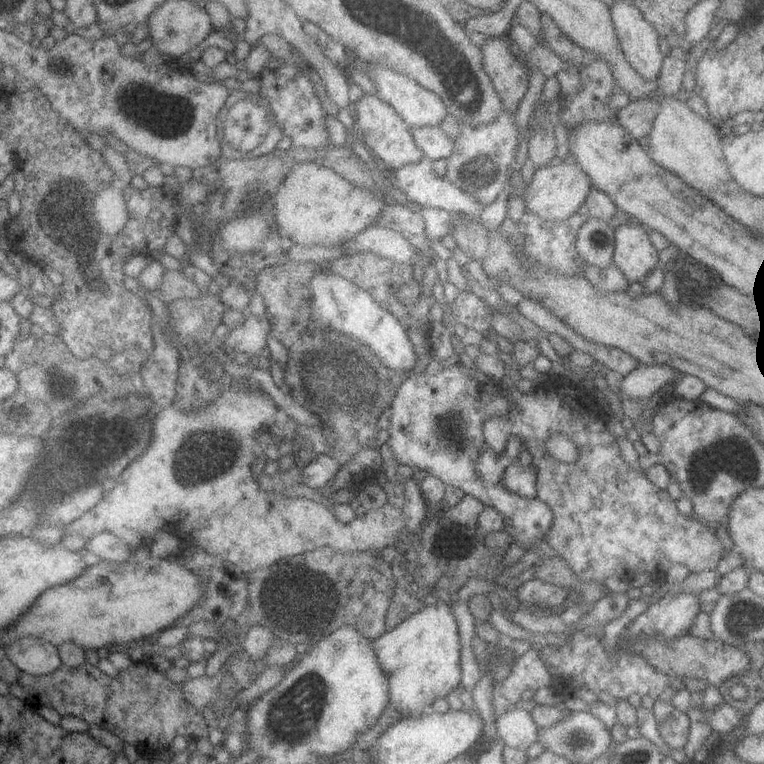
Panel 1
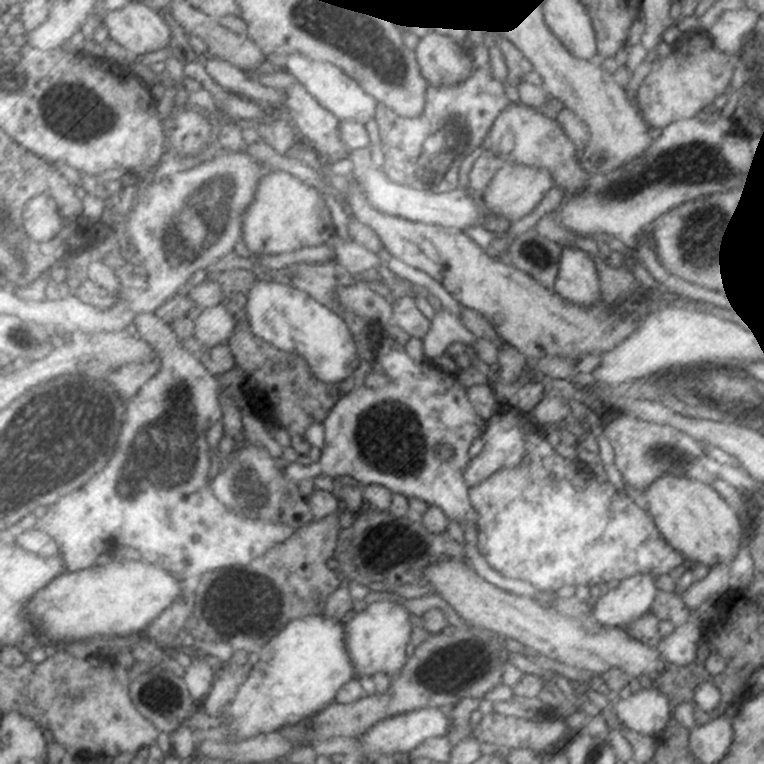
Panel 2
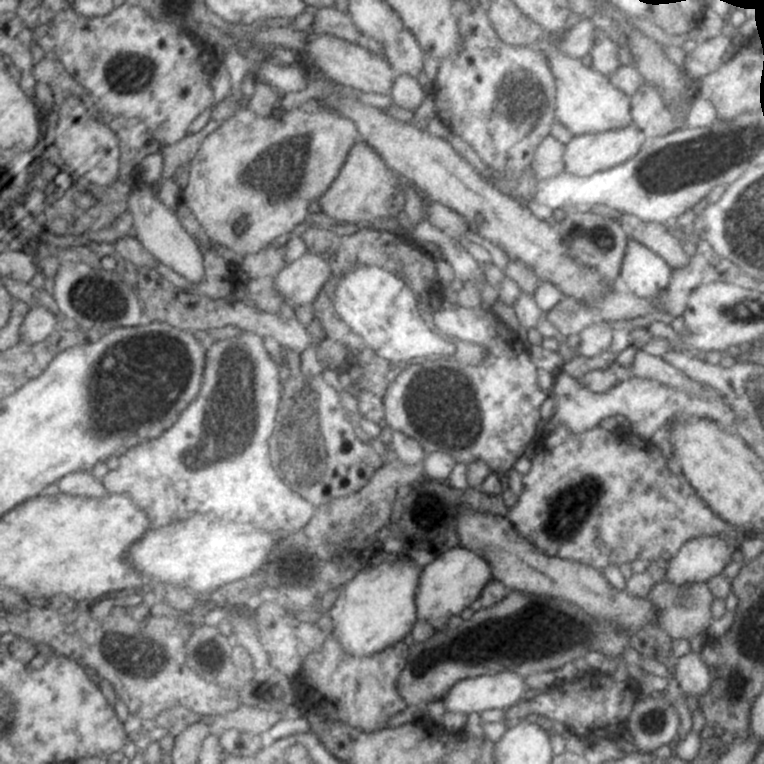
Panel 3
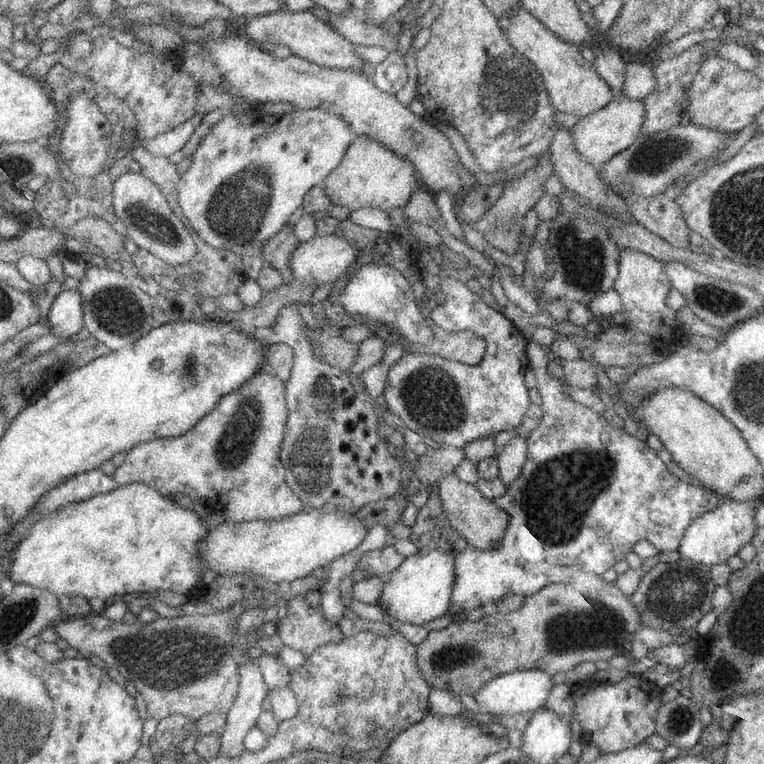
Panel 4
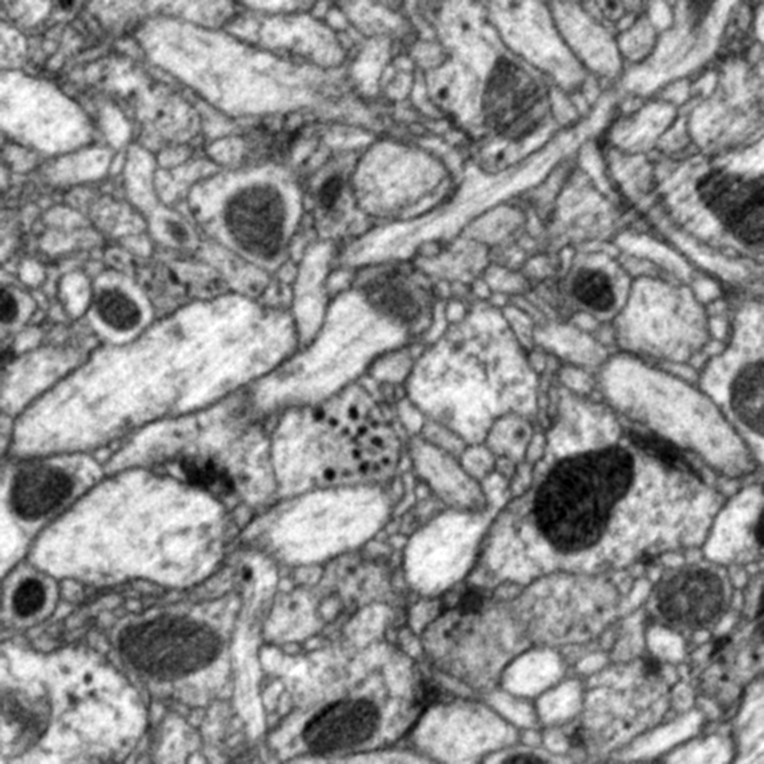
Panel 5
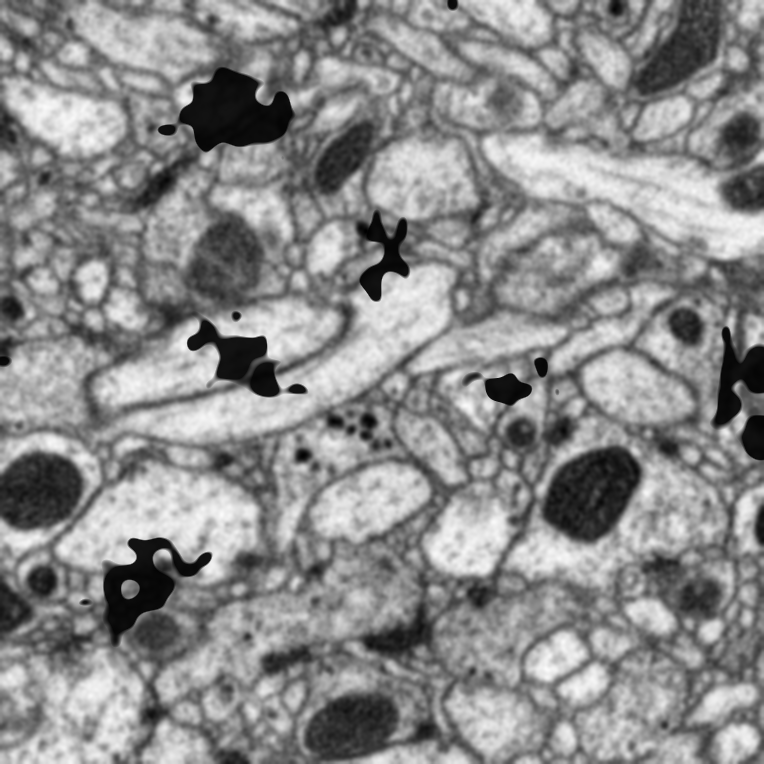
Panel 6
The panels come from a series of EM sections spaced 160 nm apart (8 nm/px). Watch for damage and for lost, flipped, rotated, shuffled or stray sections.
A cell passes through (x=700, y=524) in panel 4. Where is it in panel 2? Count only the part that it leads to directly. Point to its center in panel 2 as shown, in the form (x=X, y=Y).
(x=632, y=598)

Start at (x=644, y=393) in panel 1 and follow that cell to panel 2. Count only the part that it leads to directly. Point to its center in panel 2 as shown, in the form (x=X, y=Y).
(x=672, y=337)

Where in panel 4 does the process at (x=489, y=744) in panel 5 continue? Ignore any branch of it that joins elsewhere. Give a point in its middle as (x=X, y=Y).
(x=433, y=756)

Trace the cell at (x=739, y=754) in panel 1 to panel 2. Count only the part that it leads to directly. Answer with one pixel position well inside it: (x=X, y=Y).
(x=709, y=744)

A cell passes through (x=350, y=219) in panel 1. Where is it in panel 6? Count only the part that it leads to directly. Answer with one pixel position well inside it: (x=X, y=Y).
(x=415, y=179)

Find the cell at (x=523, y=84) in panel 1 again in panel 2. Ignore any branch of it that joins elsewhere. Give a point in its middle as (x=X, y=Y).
(x=443, y=62)

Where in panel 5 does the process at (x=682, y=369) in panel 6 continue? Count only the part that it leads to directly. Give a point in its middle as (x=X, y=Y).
(x=666, y=323)

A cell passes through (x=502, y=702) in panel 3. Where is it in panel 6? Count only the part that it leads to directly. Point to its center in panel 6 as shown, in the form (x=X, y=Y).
(x=556, y=655)

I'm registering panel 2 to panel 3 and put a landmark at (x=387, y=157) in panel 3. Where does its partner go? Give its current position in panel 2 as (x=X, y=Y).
(x=323, y=188)

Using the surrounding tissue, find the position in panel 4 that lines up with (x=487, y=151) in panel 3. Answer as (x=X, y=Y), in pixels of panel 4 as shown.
(x=477, y=144)

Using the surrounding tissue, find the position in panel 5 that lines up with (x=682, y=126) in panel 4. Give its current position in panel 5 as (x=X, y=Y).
(x=692, y=133)

